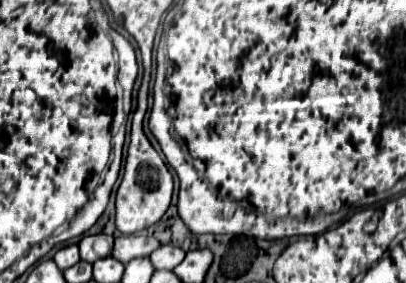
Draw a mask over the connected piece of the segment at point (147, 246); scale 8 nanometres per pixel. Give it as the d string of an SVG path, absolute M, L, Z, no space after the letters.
M120 235L114 241L112 257L122 263L128 263L136 257L148 257L158 247L160 247L160 241L152 235Z

